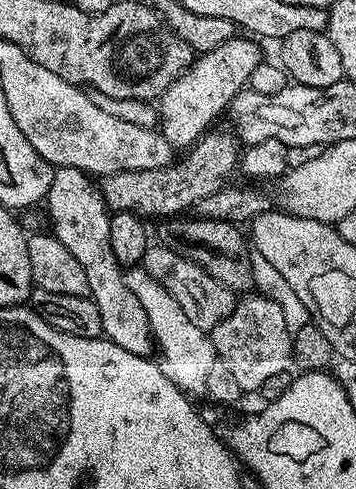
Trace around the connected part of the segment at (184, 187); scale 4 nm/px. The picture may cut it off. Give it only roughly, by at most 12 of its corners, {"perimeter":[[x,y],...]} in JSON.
{"perimeter":[[210,129],[169,167],[105,176],[111,212],[178,217],[227,186],[240,163]]}

